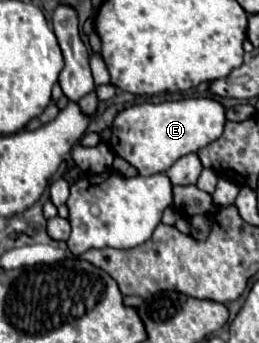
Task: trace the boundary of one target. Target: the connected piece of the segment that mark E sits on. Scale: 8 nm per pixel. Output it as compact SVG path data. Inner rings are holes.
M182 99L182 101L166 101L166 103L140 103L132 105L128 109L122 109L112 125L112 137L110 137L110 147L114 155L126 159L130 165L134 165L140 175L154 175L154 173L164 173L172 163L176 163L180 157L188 153L200 151L204 145L216 141L220 133L224 131L226 123L226 109L222 103L216 99Z

